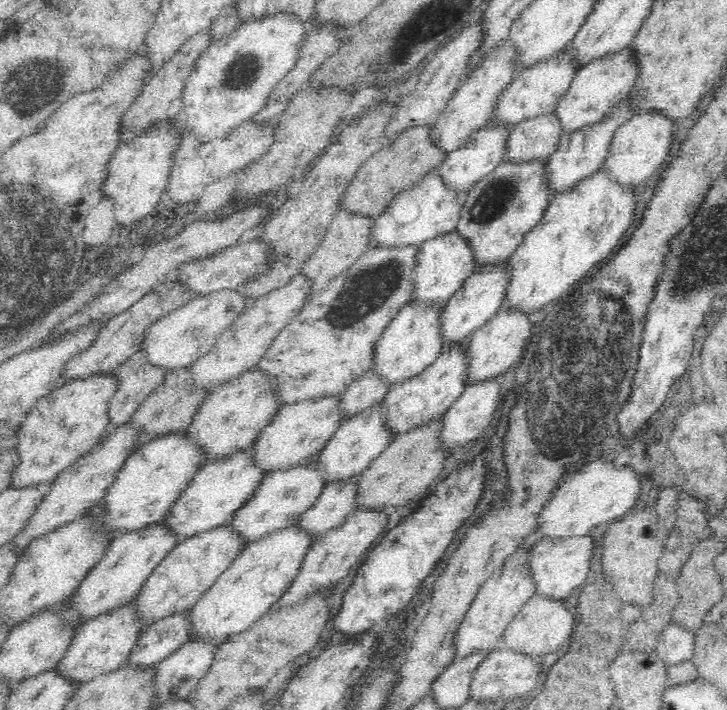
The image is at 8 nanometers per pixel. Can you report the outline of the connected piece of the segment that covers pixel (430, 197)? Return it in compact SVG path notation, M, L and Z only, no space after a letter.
M435 171L428 172L417 185L397 193L389 205L372 218L369 246L383 250L419 246L435 236L455 230L459 212L463 208L462 200L460 194L447 190Z

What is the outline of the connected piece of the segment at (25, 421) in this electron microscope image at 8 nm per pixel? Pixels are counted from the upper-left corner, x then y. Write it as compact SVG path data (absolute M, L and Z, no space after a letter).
M94 375L86 379L72 379L62 382L53 388L46 396L38 399L36 404L25 414L18 424L18 432L14 438L16 450L18 450L18 466L12 470L10 478L11 488L45 488L56 479L56 476L67 469L78 459L91 452L101 439L102 434L107 433L110 428L110 422L107 415L107 404L109 398L115 391L115 376Z

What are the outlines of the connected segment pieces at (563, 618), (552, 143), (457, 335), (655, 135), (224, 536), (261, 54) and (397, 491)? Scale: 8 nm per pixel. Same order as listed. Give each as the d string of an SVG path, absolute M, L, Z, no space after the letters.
M534 595L522 605L522 608L506 625L501 636L501 647L533 656L536 659L542 658L538 654L548 654L566 640L566 636L570 634L572 618L564 601Z
M553 114L524 120L512 127L505 142L504 161L524 164L547 158L557 149L563 128Z
M505 263L496 266L477 266L477 270L465 280L442 308L438 323L440 323L440 337L444 341L445 349L447 345L460 345L467 342L476 330L485 326L486 322L502 309L508 279Z
M659 114L632 115L613 130L601 171L622 188L641 189L646 180L660 171L664 162L670 160L669 146L673 127L674 121Z
M228 524L186 540L178 540L162 557L158 566L152 569L131 601L139 624L143 624L144 628L149 627L162 618L185 612L214 584L218 575L228 568L242 548L243 542Z
M266 16L252 21L242 22L225 37L210 42L199 53L190 76L185 80L181 100L186 122L198 136L222 136L222 132L230 132L230 126L242 124L244 120L254 116L269 97L272 89L285 77L297 62L298 50L302 48L304 26L296 16Z
M440 418L430 420L429 424L408 432L408 434L398 434L394 436L390 444L378 453L374 460L367 464L362 472L355 476L355 493L353 500L357 504L356 511L387 512L395 506L408 506L412 502L419 502L426 495L426 489L431 482L437 479L446 461L446 454L438 449L438 433Z

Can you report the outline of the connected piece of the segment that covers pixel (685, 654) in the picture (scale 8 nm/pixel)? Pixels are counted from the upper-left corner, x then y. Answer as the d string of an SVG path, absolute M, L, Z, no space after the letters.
M670 622L670 624L666 624L666 628L658 636L656 652L666 664L688 660L695 647L694 640L695 634Z

